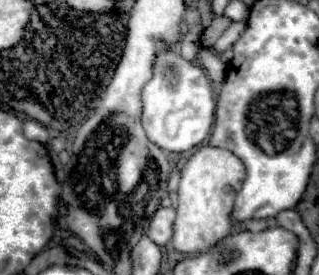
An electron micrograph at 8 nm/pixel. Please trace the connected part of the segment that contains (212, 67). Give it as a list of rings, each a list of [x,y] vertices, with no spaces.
[[[205,49],[205,51],[201,51],[201,63],[203,63],[203,67],[205,67],[207,73],[209,73],[209,77],[211,77],[215,83],[223,83],[227,67],[225,67],[225,63],[223,63],[217,55],[213,55],[213,53],[209,53],[209,51]]]

